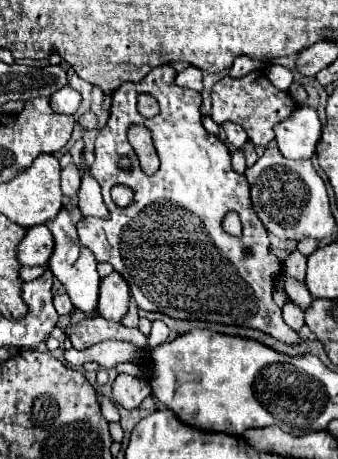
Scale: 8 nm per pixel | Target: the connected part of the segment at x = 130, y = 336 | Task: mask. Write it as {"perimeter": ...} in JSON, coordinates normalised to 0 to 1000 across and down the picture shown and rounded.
{"perimeter":[[[254,691],[237,704],[207,708],[201,739],[219,760],[254,760],[266,752],[302,747],[308,739],[355,739],[408,756],[432,752],[432,730],[420,730],[414,717],[385,717],[361,704],[320,699],[308,691]]]}

